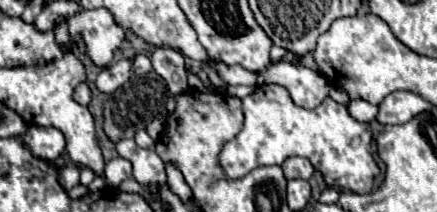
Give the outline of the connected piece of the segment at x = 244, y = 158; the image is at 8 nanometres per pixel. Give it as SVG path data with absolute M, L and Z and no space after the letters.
M262 84L250 96L242 98L244 124L234 140L220 152L220 164L230 178L242 178L258 166L282 165L286 156L302 156L324 176L326 184L356 194L372 190L380 168L372 156L370 124L354 120L344 104L326 98L318 108L306 110L292 102L288 90L280 84Z

